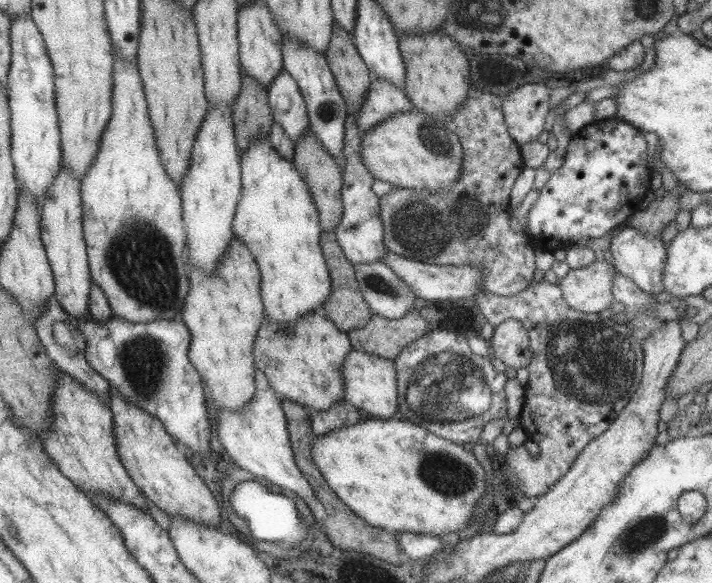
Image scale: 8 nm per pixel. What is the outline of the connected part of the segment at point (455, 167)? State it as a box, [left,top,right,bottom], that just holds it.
[359,107,461,191]

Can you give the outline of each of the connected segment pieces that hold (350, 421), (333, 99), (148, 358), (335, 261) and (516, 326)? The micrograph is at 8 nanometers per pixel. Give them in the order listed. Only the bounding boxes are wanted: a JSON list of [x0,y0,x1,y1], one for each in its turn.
[[309,402,359,436],[282,35,348,171],[31,299,211,458],[314,230,372,333],[489,319,531,370]]

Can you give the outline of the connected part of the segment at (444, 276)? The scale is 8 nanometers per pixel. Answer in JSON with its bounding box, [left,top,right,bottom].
[381,252,481,300]

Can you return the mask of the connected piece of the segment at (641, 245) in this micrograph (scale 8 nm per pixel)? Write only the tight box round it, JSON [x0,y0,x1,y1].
[608,225,666,294]

